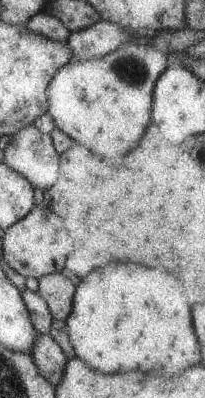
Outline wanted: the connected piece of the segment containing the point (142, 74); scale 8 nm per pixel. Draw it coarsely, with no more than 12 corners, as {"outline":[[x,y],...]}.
{"outline":[[143,41],[72,60],[47,113],[102,158],[130,154],[170,56]]}

